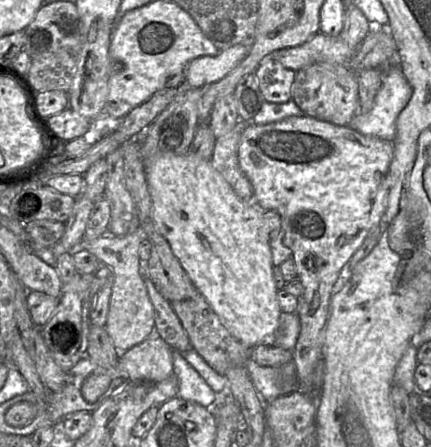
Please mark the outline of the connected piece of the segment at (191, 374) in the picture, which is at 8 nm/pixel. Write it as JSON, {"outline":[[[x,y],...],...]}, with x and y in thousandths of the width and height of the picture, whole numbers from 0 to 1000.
{"outline":[[[404,783],[401,839],[413,848],[411,886],[434,897],[448,897],[476,913],[492,915],[503,902],[506,884],[490,870],[459,832],[441,819],[422,792]]]}

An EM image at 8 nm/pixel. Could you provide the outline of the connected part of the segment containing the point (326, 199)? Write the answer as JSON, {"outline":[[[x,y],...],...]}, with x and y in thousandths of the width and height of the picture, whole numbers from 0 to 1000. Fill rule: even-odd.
{"outline":[[[710,255],[698,260],[675,260],[643,273],[599,280],[589,273],[571,277],[552,333],[555,369],[573,394],[587,418],[587,452],[610,470],[631,470],[650,481],[654,508],[659,512],[657,544],[677,559],[677,579],[687,593],[689,624],[703,640],[703,653],[691,664],[687,705],[696,723],[696,740],[689,765],[680,781],[680,810],[687,819],[691,843],[691,875],[712,884],[726,884],[726,837],[740,808],[747,805],[747,779],[754,758],[754,740],[766,700],[766,673],[770,644],[775,642],[791,604],[812,584],[821,566],[840,548],[858,517],[884,499],[896,472],[898,452],[893,434],[893,396],[905,378],[914,347],[914,324],[907,315],[884,313],[865,304],[852,304],[807,282],[782,282],[763,273],[738,268]]]}

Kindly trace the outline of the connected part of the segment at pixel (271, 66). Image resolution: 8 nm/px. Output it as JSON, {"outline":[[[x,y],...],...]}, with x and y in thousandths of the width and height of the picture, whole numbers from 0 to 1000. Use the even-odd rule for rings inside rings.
{"outline":[[[629,123],[615,125],[589,159],[599,177],[603,204],[619,228],[661,230],[677,221],[675,197],[684,177],[687,161],[659,150]]]}

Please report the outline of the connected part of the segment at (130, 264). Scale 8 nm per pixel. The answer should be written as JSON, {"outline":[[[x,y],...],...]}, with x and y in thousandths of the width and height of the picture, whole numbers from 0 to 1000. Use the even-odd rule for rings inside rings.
{"outline":[[[327,506],[309,521],[292,528],[267,528],[253,519],[216,537],[193,535],[167,562],[153,564],[169,570],[200,559],[220,570],[237,591],[253,595],[265,611],[265,633],[253,678],[253,696],[241,734],[258,754],[276,787],[290,787],[325,770],[346,752],[357,749],[357,694],[346,667],[334,629],[334,588],[323,577],[323,550],[341,535]]]}

